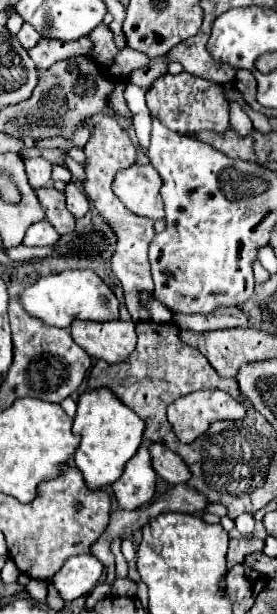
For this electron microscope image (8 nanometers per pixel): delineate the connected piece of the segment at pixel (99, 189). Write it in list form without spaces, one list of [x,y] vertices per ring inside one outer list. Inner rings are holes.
[[[105,114],[103,118],[97,120],[93,134],[87,140],[83,152],[85,152],[83,190],[85,190],[87,198],[93,202],[93,206],[97,208],[97,212],[111,226],[113,234],[117,236],[117,248],[111,256],[111,270],[125,288],[125,304],[127,304],[129,314],[133,316],[133,322],[149,320],[149,312],[141,304],[141,292],[153,290],[153,278],[151,278],[147,248],[149,248],[153,236],[159,234],[161,230],[165,230],[165,220],[151,220],[151,218],[141,218],[141,216],[133,214],[131,210],[125,208],[125,204],[119,202],[119,198],[111,190],[111,184],[113,184],[117,170],[125,170],[137,162],[137,150],[135,150],[133,142],[113,114]]]

